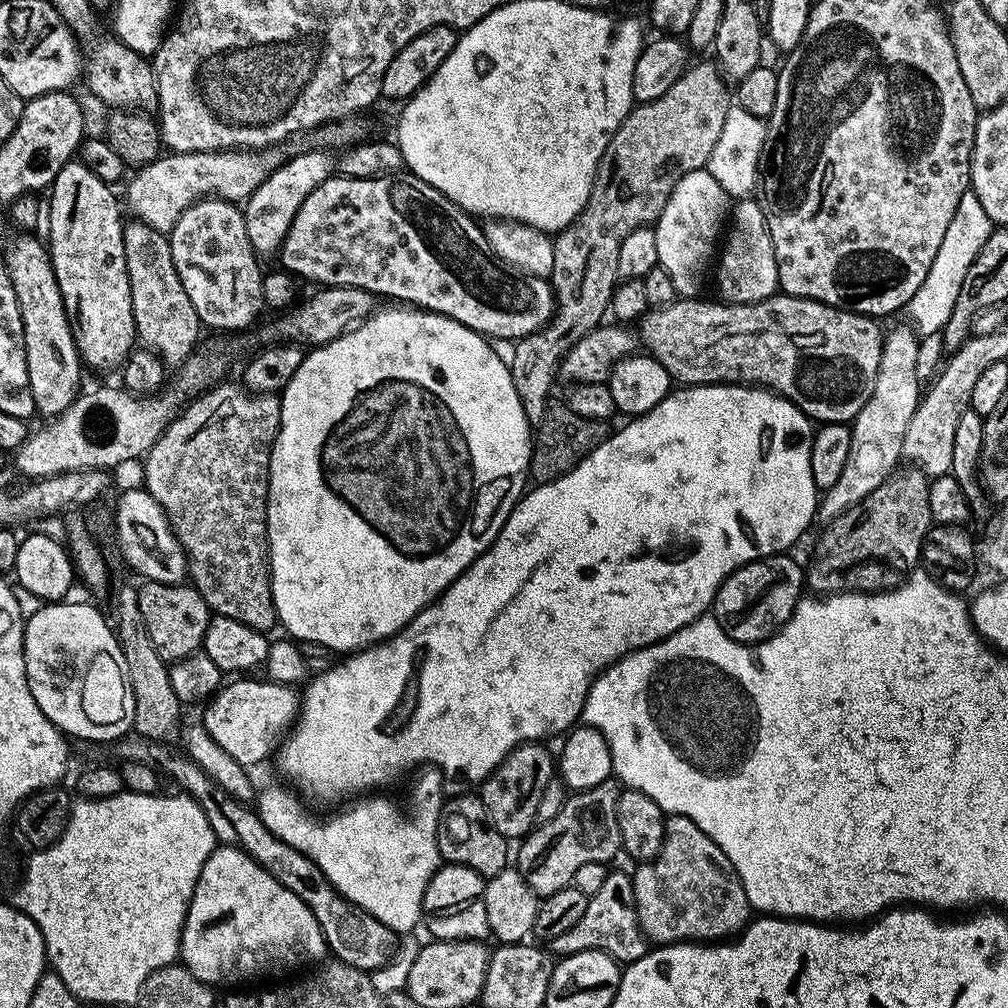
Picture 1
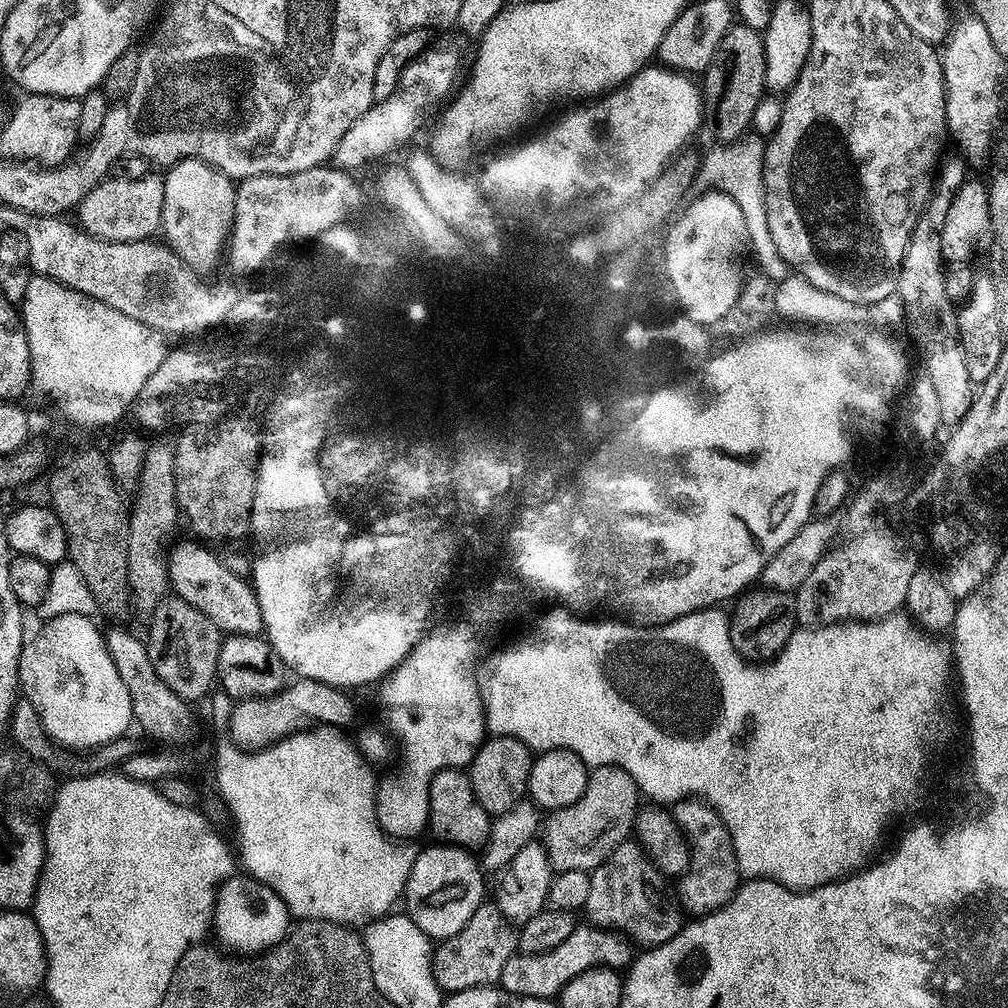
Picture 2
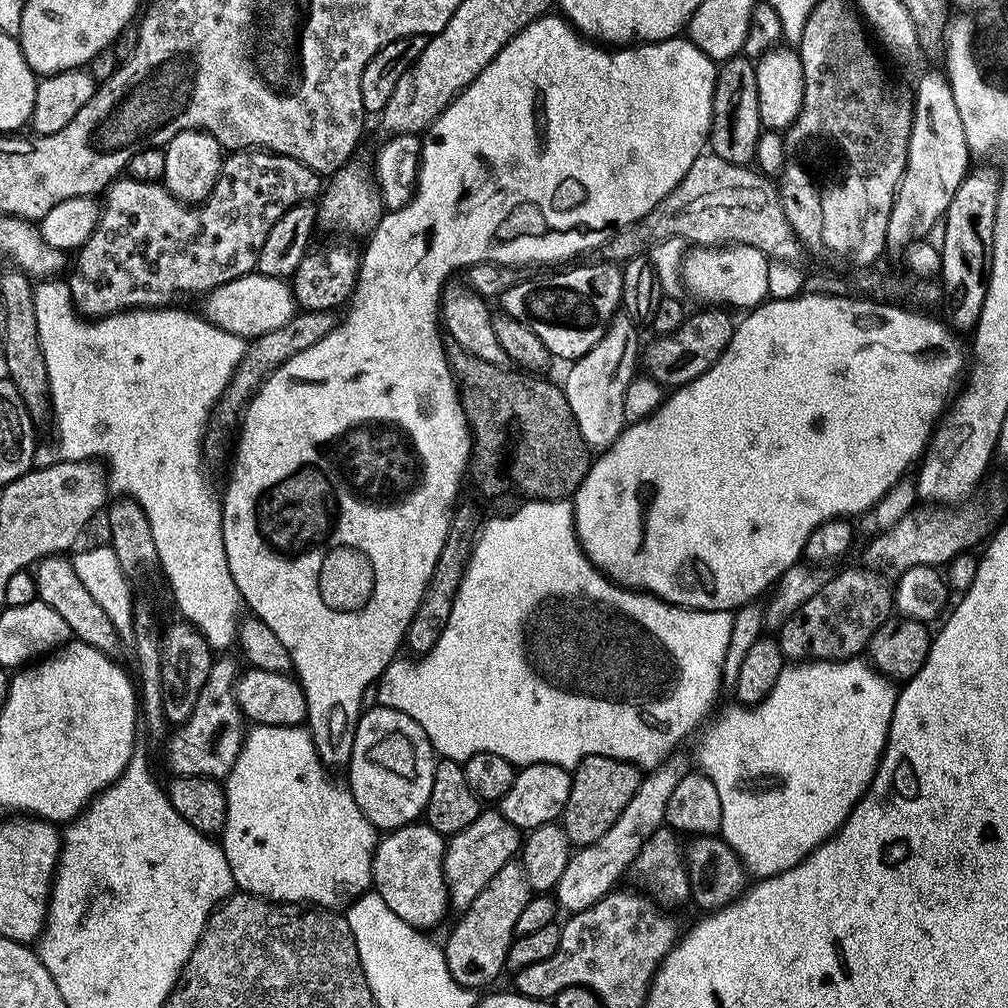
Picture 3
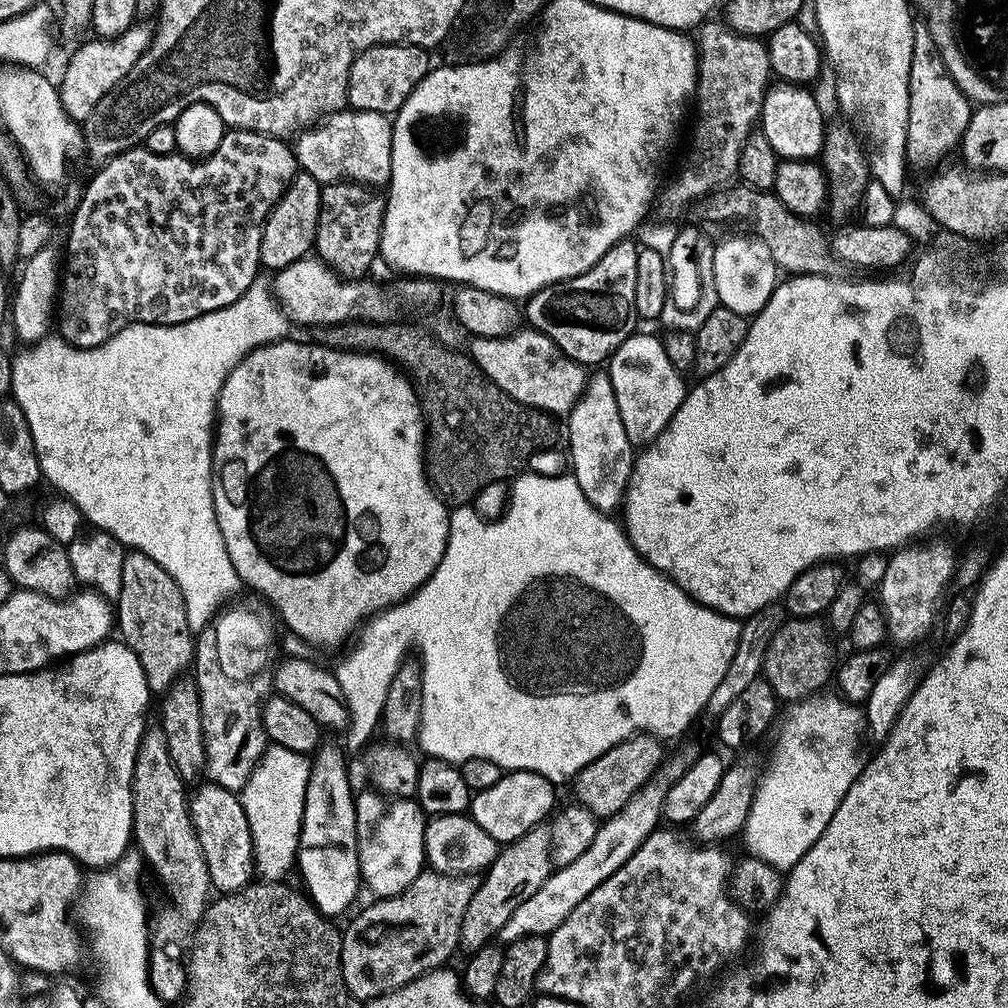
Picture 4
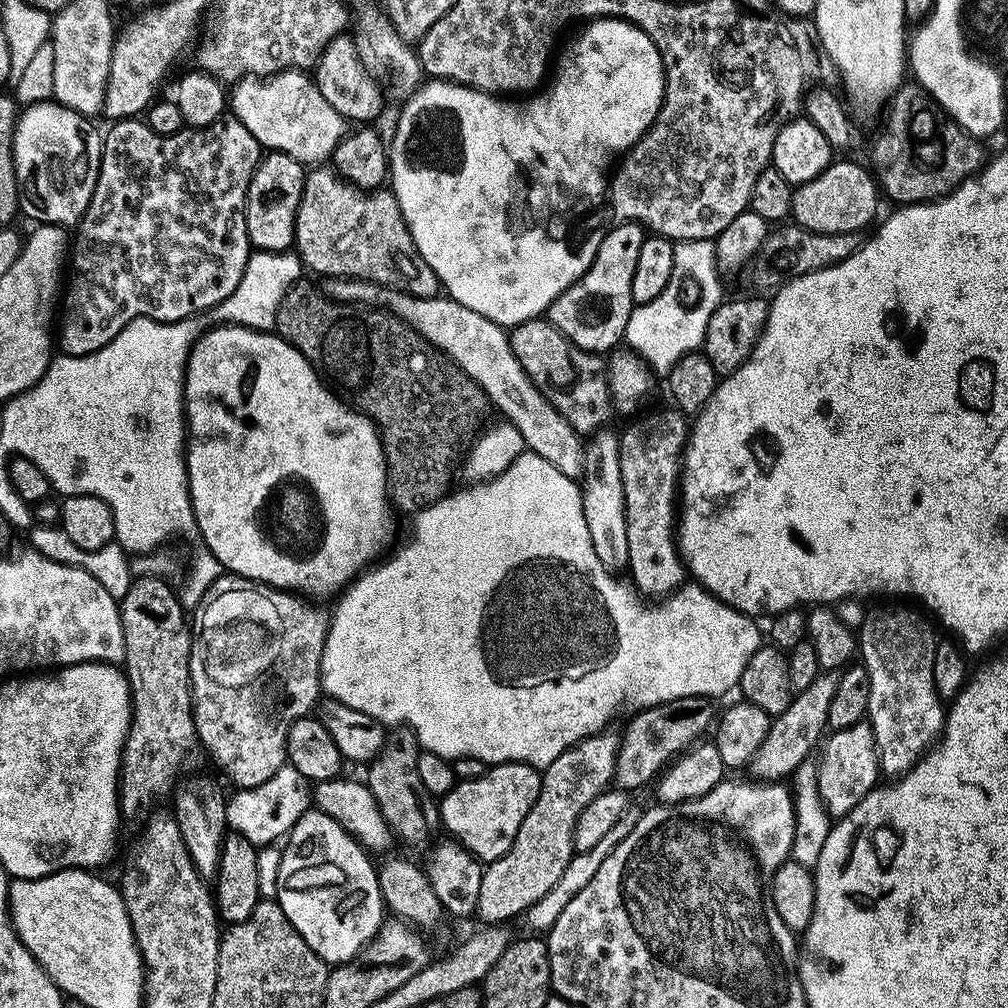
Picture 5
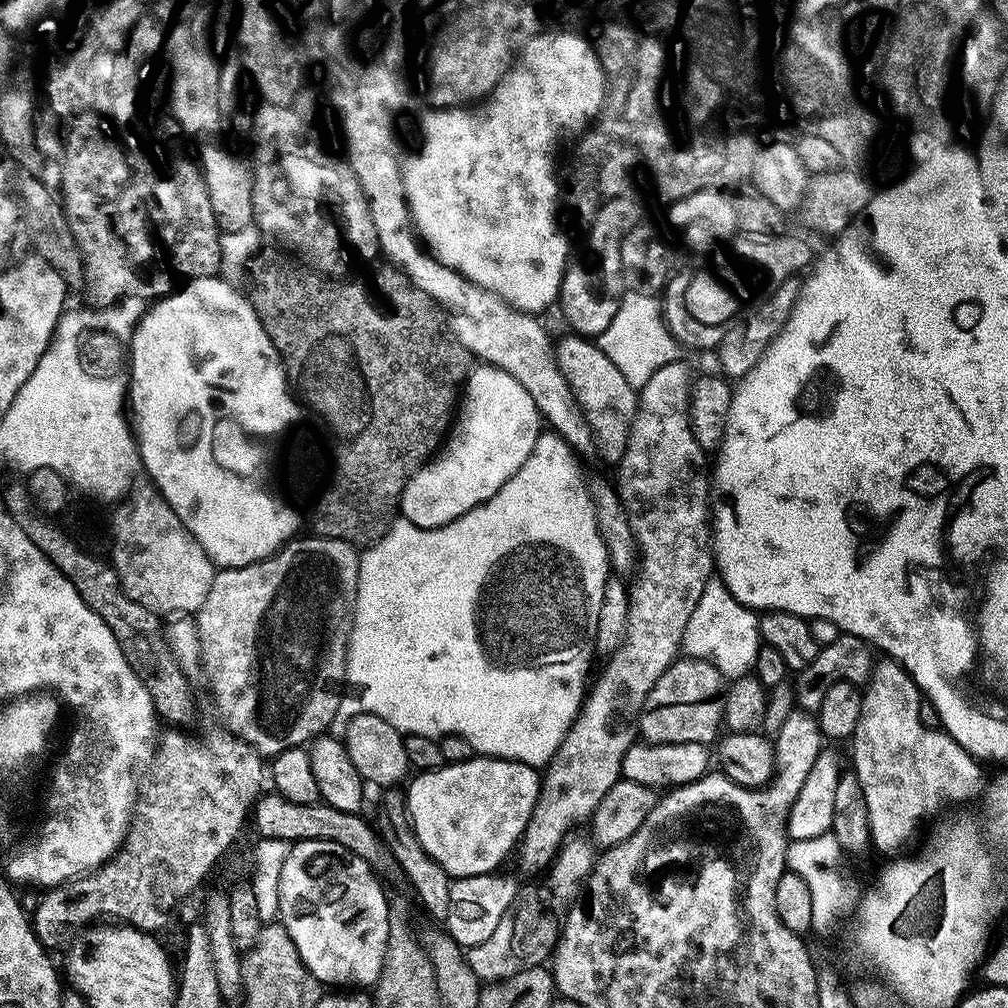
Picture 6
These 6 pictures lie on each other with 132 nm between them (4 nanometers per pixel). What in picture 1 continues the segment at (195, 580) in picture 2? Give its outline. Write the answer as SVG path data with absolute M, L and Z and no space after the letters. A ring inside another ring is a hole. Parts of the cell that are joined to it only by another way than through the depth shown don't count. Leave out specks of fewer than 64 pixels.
M136 486L124 491L116 502L114 512L116 544L124 560L144 580L157 580L163 584L183 584L186 580L184 551L169 526L161 504L143 487Z

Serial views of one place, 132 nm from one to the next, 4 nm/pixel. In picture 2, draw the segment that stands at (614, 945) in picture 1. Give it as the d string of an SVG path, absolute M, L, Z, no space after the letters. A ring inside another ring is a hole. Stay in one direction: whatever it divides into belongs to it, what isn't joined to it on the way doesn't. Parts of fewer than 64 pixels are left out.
M639 843L619 844L590 873L590 894L583 906L583 911L588 912L587 923L598 928L615 930L633 945L641 944L639 947L644 950L670 942L670 938L674 938L674 934L678 934L684 927L686 920L673 897L672 900L668 897L664 883L665 877L648 859Z

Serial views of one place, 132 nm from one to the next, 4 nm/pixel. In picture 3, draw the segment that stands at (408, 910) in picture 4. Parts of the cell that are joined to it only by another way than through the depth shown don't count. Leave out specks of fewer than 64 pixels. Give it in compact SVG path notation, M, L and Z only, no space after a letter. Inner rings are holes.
M482 810L466 830L452 835L444 850L444 881L451 907L456 910L468 908L470 902L486 890L490 878L494 878L502 866L513 863L521 847L521 829L514 827L499 810Z

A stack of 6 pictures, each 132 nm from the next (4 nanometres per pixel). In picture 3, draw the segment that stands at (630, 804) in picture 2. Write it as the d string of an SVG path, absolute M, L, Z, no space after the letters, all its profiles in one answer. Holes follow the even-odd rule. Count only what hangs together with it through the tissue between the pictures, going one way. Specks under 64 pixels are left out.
M588 756L576 765L572 772L570 798L566 798L566 806L562 817L562 827L568 843L576 848L585 848L588 844L598 842L614 822L626 810L626 802L634 798L640 789L641 769L625 760L615 760L609 756Z

